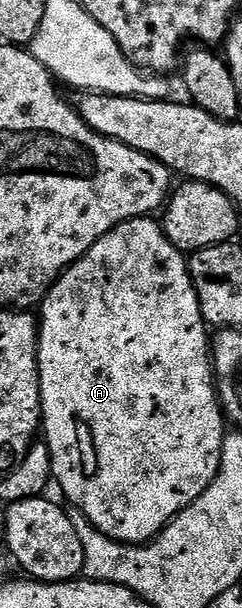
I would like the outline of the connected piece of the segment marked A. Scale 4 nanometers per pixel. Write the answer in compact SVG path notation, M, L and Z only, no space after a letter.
M150 216L134 217L131 221L122 221L113 231L109 231L97 243L93 243L93 247L89 247L86 255L80 261L74 261L70 269L66 269L62 277L55 282L47 291L47 296L42 298L41 306L43 310L37 313L37 324L39 326L39 394L43 400L41 406L41 433L45 438L45 444L49 455L51 456L51 477L59 484L59 489L72 502L74 508L79 509L85 515L85 519L89 519L89 523L93 527L97 527L97 531L103 533L111 540L119 541L121 544L127 545L145 545L158 537L159 533L168 525L168 523L176 517L183 509L187 509L195 502L201 494L209 487L209 483L213 483L213 479L219 474L221 467L221 451L223 450L223 439L225 436L225 414L223 406L219 403L219 390L215 387L215 378L213 376L213 362L211 359L211 345L209 344L209 326L203 320L203 312L199 306L197 299L197 291L191 282L189 272L189 261L182 249L179 249L163 234L163 226L158 220L152 219Z

